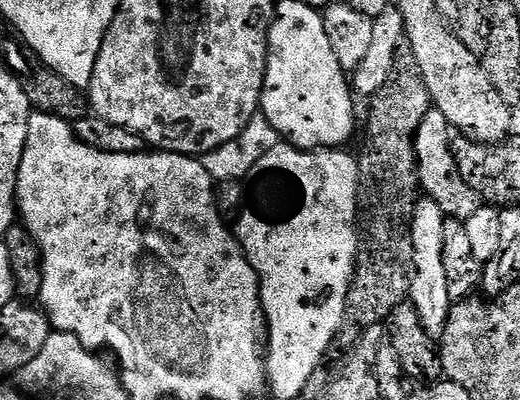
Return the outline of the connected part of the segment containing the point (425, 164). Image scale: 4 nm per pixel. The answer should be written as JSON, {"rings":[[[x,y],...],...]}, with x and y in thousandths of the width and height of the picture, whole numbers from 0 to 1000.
{"rings":[[[829,275],[815,295],[815,305],[808,305],[808,325],[796,348],[804,388],[804,455],[810,478],[825,498],[835,500],[838,515],[846,515],[852,540],[867,550],[896,553],[908,545],[908,535],[915,535],[923,503],[915,475],[902,470],[892,445],[885,445],[873,403],[873,380],[865,370],[867,338],[869,323],[862,295],[854,295],[854,285],[840,275]]]}

